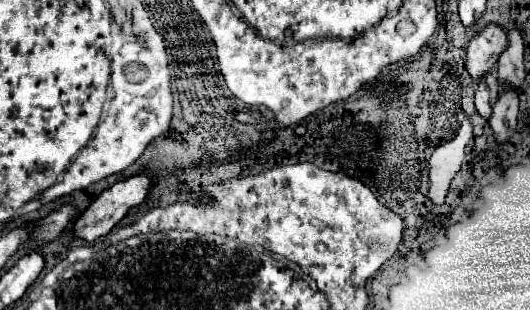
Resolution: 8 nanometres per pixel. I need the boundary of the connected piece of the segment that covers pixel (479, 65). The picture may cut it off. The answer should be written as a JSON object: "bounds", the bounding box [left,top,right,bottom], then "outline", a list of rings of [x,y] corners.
{"bounds":[465,24,507,80],"outline":[[[485,24],[481,32],[477,32],[471,38],[467,46],[465,66],[473,76],[473,80],[479,80],[481,74],[489,72],[505,48],[507,48],[507,38],[503,28],[497,24]]]}

